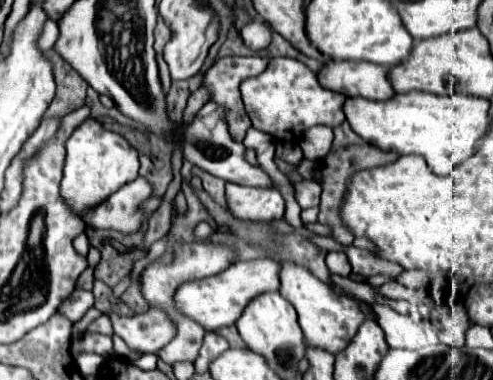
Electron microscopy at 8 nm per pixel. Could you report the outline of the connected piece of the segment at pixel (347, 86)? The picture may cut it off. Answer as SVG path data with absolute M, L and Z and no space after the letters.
M330 61L318 73L322 85L346 97L364 97L372 101L386 101L394 97L388 71L382 65L368 61Z

